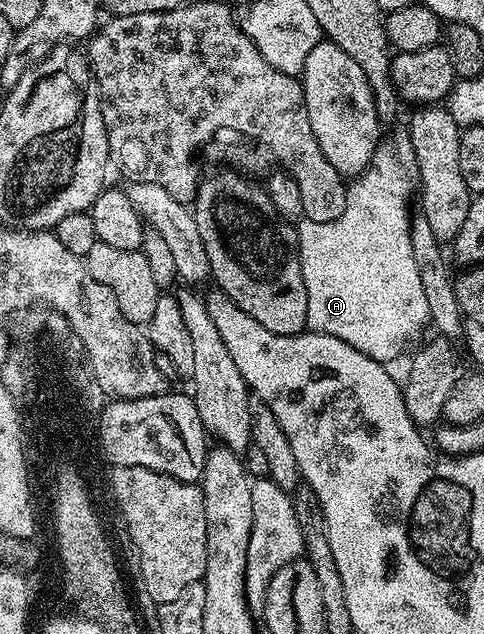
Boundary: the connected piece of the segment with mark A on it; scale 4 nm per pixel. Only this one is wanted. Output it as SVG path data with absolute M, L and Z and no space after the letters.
M385 145L378 146L373 153L373 159L369 166L356 176L352 185L348 188L345 197L345 208L343 213L335 221L316 223L310 219L302 218L296 224L297 228L297 253L301 260L301 272L303 273L303 285L307 289L307 327L310 332L318 335L330 335L337 337L347 345L359 349L359 353L370 355L377 362L391 363L401 353L401 346L409 343L421 331L421 326L429 323L429 310L427 309L427 297L423 297L423 285L417 279L415 269L415 257L411 253L411 233L409 224L411 222L411 210L409 211L409 175L401 164L401 159Z

